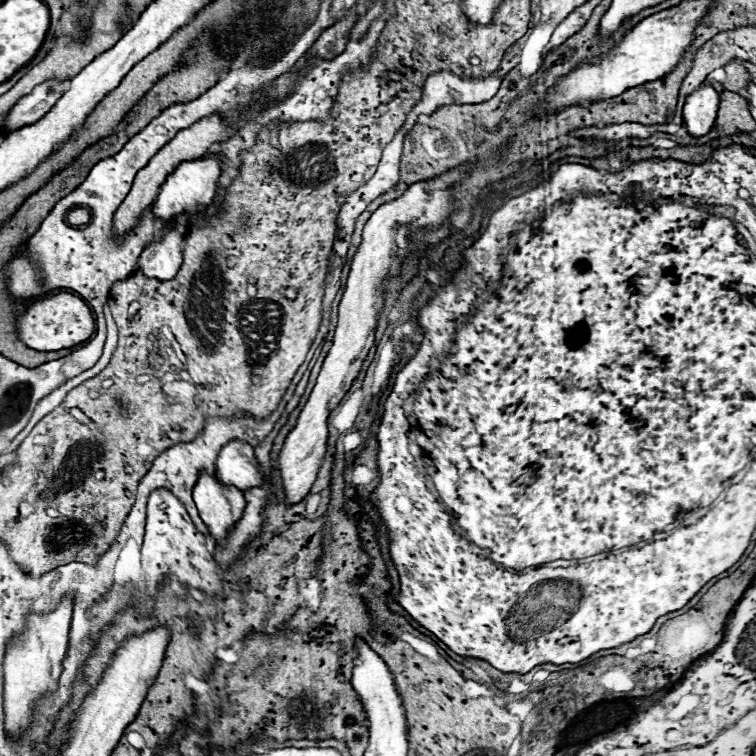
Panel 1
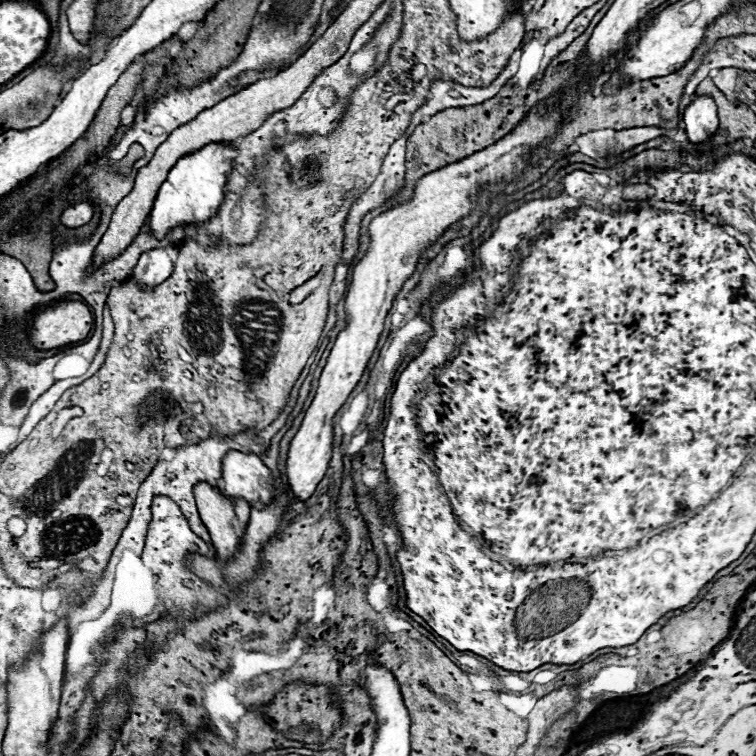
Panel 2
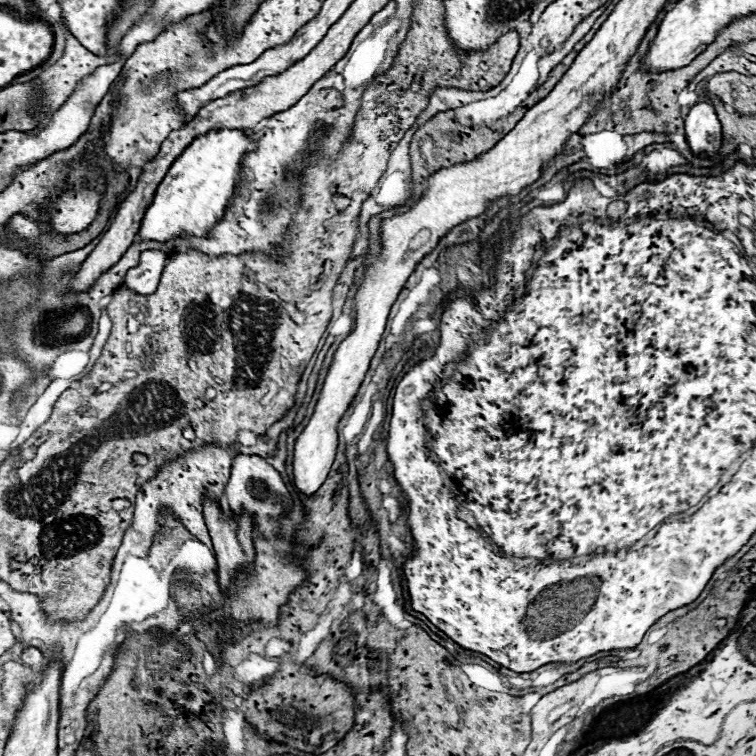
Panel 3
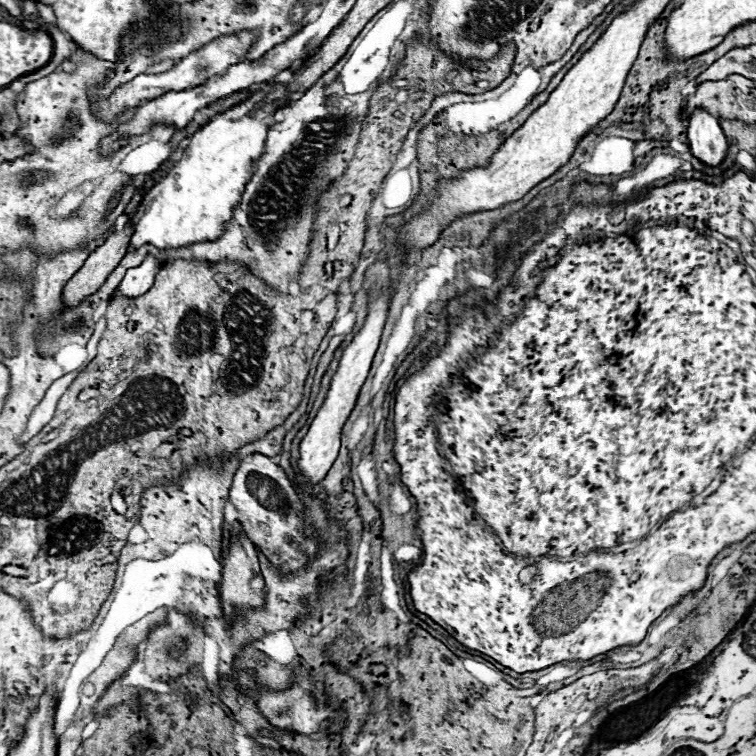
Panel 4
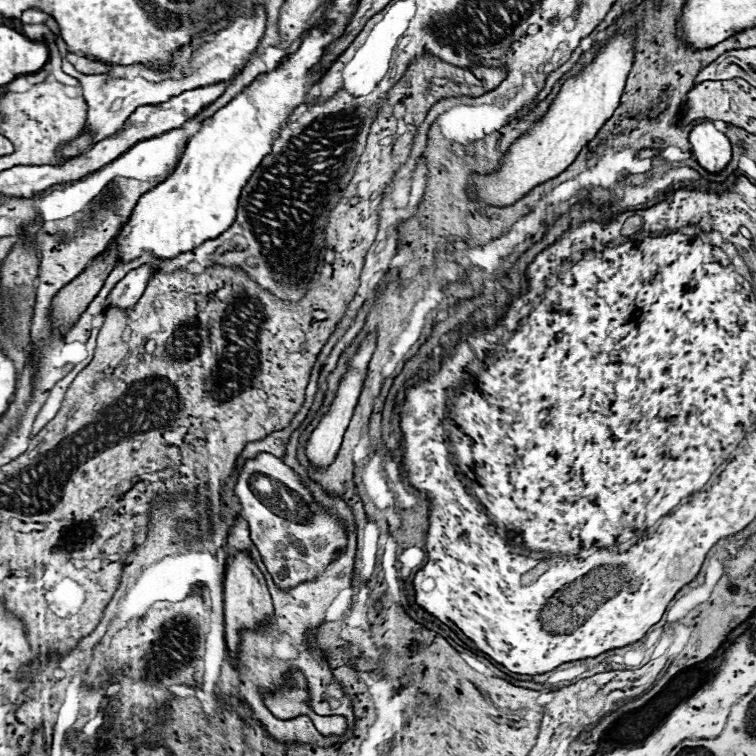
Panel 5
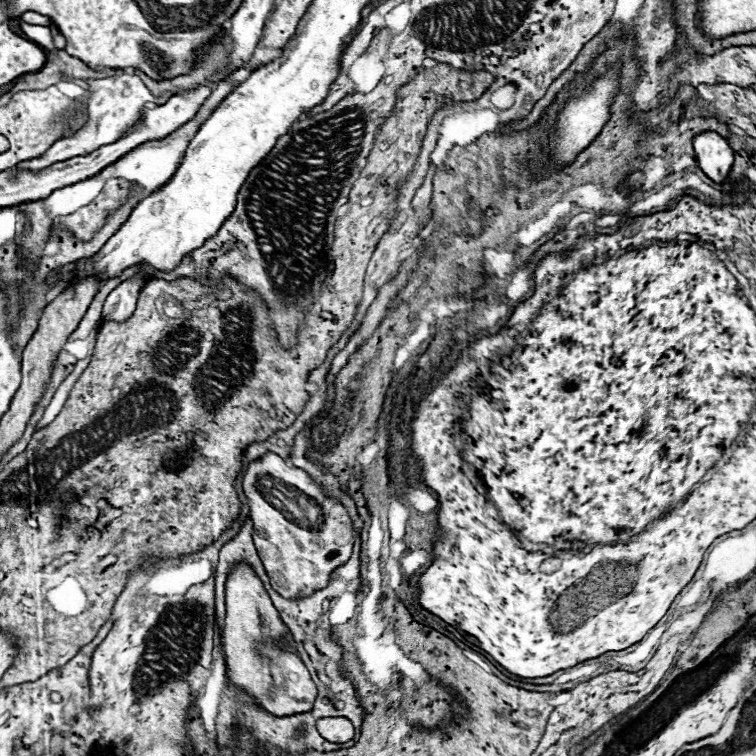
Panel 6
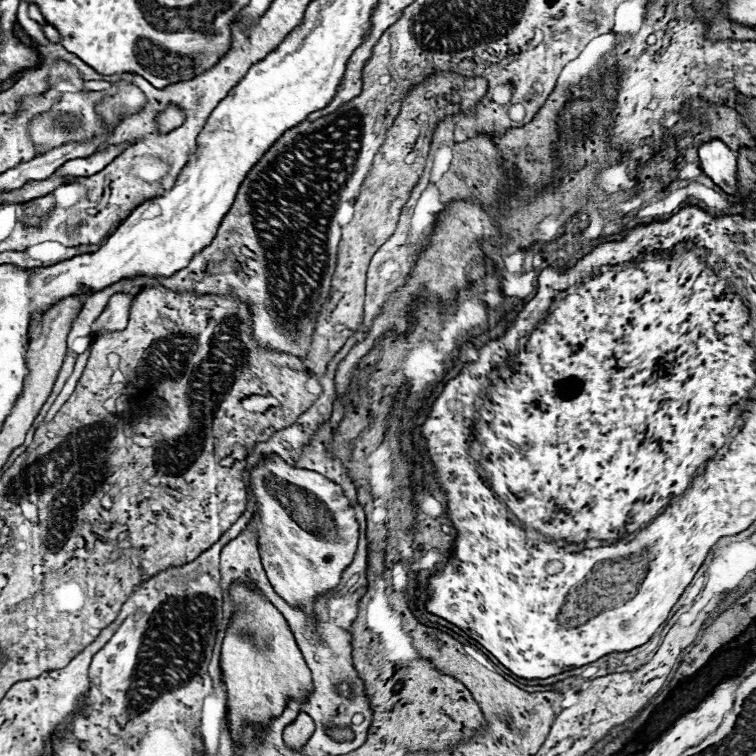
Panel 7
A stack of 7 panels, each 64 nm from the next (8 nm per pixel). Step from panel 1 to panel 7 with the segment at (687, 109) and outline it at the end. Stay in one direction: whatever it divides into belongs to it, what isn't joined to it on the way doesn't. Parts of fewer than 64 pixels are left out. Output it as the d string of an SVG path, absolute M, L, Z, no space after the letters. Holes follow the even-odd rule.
M708 140L698 146L702 172L726 194L736 194L736 152L722 140Z

